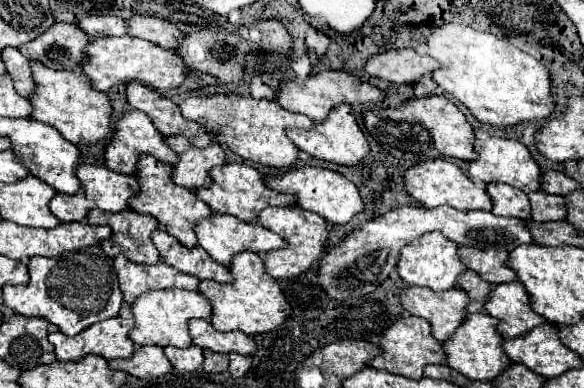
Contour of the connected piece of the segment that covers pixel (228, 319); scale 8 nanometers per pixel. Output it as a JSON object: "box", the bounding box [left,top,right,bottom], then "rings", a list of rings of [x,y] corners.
{"box":[200,252,292,336],"rings":[[[254,252],[236,254],[236,258],[232,260],[232,266],[230,266],[230,272],[234,276],[232,284],[218,284],[212,280],[200,282],[200,292],[210,300],[212,310],[214,310],[212,324],[216,330],[220,330],[220,332],[240,330],[244,334],[254,336],[254,334],[270,332],[270,330],[282,326],[288,318],[292,318],[290,302],[282,294],[280,284],[266,272],[264,260],[258,254],[254,254]]]}

